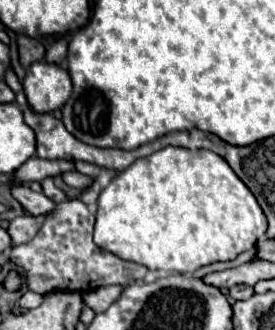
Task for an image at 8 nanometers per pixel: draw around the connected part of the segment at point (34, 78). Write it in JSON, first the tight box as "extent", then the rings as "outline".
{"extent":[24,60,72,112],"outline":[[[46,60],[34,62],[24,78],[24,94],[36,112],[60,110],[72,94],[68,70]]]}

